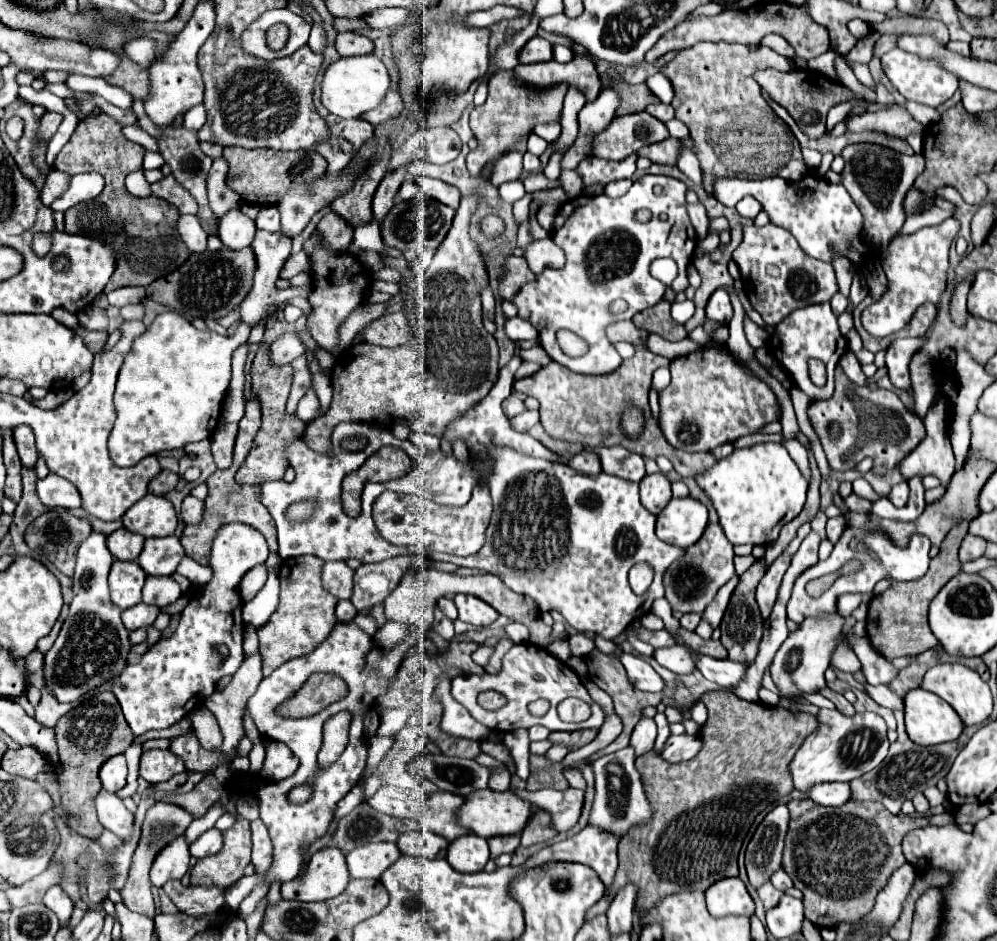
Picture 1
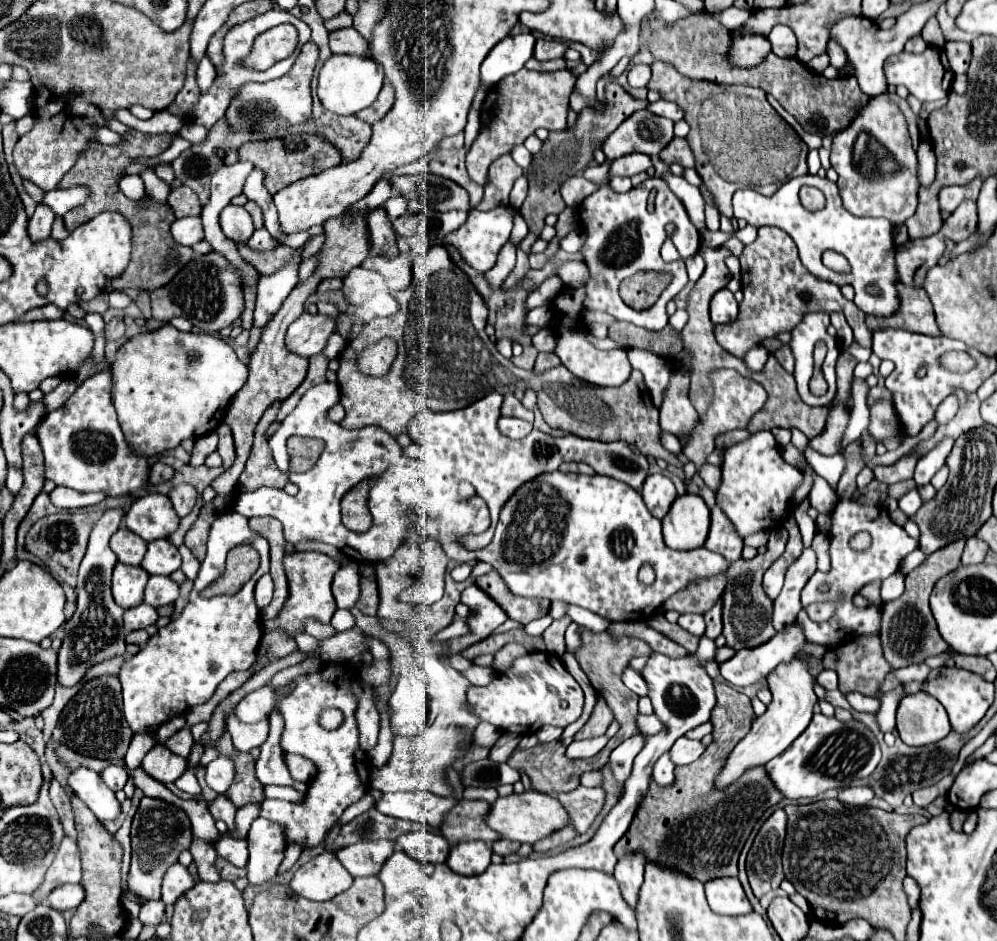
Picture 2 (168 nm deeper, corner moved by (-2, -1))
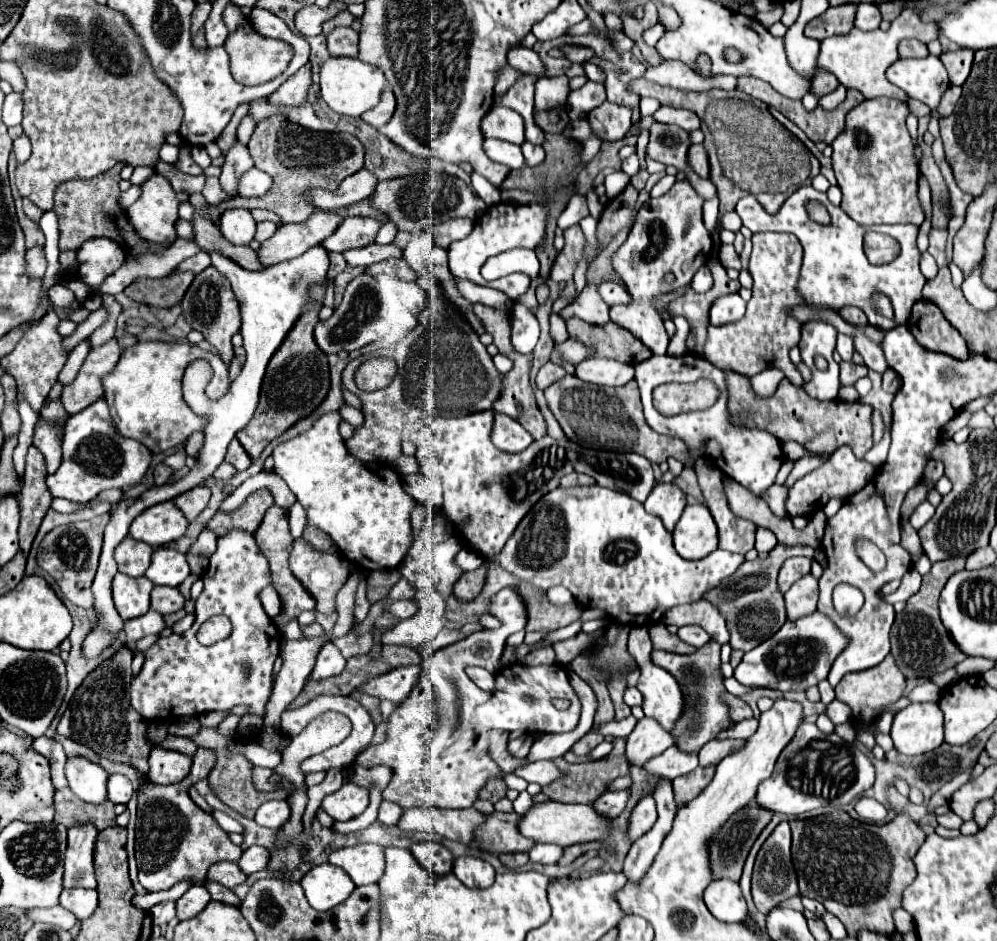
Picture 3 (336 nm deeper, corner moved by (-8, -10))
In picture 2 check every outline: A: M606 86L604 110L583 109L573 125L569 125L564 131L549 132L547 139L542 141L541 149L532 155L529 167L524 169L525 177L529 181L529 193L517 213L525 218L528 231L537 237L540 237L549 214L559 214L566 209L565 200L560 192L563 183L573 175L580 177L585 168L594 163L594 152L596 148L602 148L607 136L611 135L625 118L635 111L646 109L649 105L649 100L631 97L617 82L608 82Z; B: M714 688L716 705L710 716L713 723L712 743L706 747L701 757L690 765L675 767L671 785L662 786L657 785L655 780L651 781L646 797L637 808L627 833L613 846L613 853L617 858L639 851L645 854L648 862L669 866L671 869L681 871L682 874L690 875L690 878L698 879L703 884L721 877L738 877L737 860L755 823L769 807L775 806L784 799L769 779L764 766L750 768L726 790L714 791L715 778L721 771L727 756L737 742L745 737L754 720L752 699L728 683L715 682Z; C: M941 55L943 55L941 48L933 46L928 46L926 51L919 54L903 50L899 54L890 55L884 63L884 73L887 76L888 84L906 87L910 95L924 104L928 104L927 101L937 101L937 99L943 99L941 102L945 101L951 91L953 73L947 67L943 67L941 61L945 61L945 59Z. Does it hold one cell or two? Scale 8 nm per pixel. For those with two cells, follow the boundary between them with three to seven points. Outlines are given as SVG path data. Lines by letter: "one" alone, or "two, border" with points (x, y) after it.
A: one
B: one
C: one

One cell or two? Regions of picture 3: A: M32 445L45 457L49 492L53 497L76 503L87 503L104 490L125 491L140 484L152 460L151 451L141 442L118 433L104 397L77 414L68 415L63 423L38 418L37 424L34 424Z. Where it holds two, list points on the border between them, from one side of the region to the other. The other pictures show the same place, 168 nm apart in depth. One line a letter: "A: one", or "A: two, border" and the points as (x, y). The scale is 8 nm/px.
A: two, border (63, 423), (61, 458), (55, 470), (48, 475)

